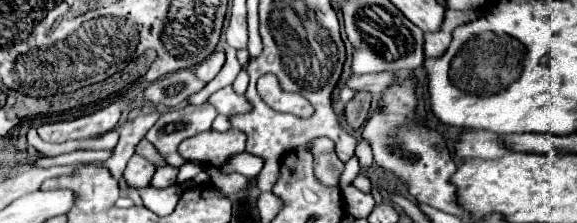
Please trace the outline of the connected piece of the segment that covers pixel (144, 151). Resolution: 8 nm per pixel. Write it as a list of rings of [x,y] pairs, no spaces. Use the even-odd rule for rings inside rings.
[[[143,138],[143,140],[137,144],[135,154],[139,154],[139,156],[147,158],[147,160],[149,160],[149,162],[153,162],[157,168],[161,168],[161,166],[165,166],[165,164],[167,164],[167,162],[165,162],[165,158],[157,152],[157,148],[155,148],[151,142],[147,142],[147,138]]]

